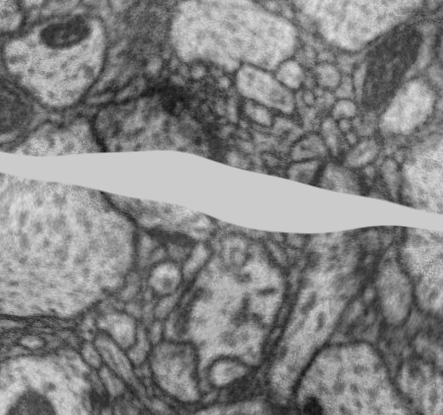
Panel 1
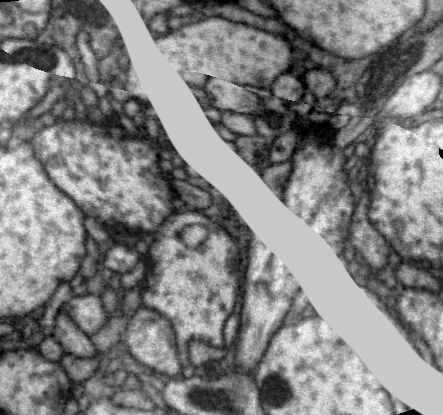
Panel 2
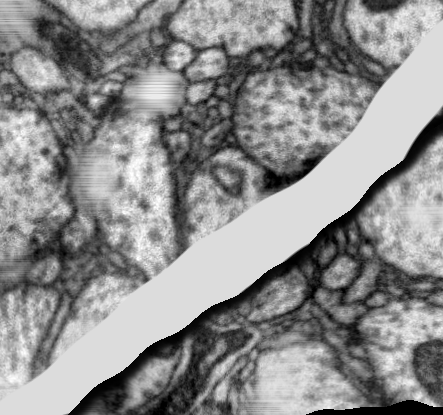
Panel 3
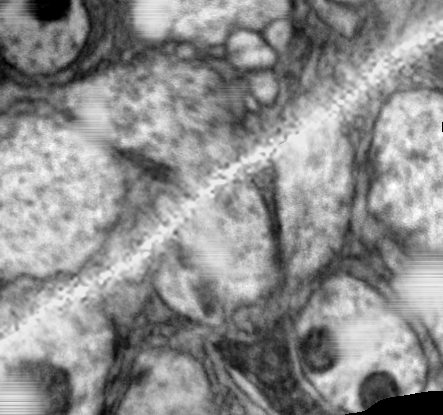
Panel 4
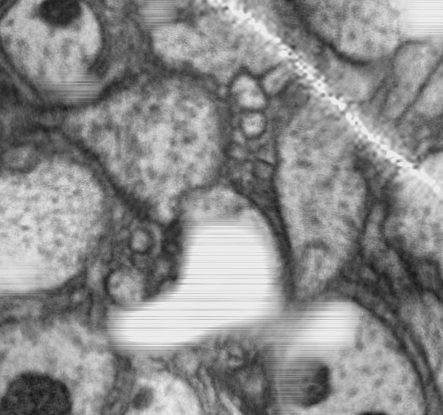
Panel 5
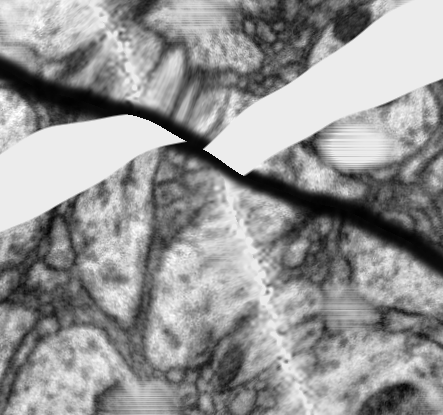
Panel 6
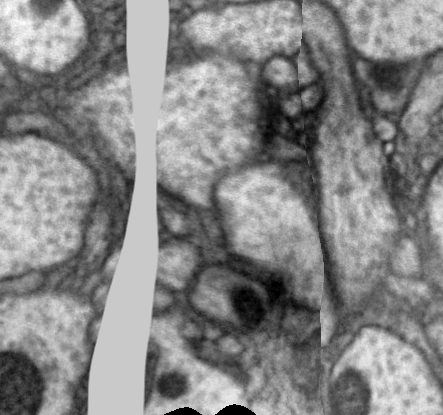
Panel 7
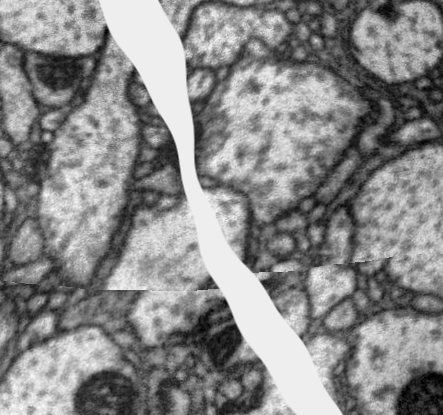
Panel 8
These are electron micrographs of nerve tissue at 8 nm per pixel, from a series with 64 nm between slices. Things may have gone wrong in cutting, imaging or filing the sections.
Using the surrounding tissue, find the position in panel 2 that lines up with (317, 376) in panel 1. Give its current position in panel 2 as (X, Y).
(276, 360)

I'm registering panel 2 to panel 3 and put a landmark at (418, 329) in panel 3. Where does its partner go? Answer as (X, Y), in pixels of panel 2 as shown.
(13, 385)

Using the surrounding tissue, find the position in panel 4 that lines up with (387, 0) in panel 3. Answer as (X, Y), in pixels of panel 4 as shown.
(46, 12)

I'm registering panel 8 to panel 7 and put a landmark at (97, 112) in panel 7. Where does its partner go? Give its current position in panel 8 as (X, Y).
(351, 120)

